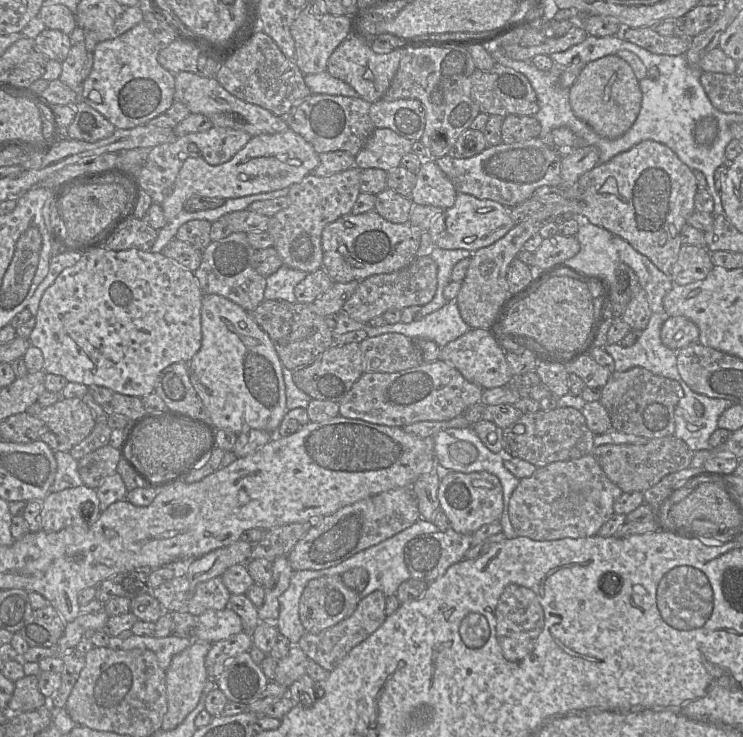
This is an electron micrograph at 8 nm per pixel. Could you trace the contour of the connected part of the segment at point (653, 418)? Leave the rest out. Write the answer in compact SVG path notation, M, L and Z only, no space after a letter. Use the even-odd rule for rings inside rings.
M635 366L624 372L611 372L607 383L601 388L599 401L606 408L614 430L654 439L674 435L674 410L682 397L683 390L676 380Z

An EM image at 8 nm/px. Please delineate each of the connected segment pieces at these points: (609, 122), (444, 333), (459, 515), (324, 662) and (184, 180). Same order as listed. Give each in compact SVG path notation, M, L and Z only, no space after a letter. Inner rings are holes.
M616 54L587 63L570 88L574 114L598 135L608 139L619 138L632 127L639 115L641 102L642 92L633 69Z
M448 301L440 309L429 313L421 320L411 323L398 322L371 327L364 324L364 331L369 337L386 333L400 333L410 339L424 338L434 341L439 347L457 339L470 330L462 319L455 301Z
M443 470L438 499L451 527L460 534L472 535L483 525L499 522L504 508L501 482L497 476L486 471L466 474Z
M374 591L361 598L353 614L336 625L320 633L306 632L298 642L298 646L305 652L309 659L314 660L327 671L335 669L348 653L358 644L367 639L385 621L386 596L382 591Z
M290 128L275 134L260 134L251 137L246 145L229 161L217 166L206 163L202 158L186 158L177 175L172 192L164 199L160 206L166 222L169 222L183 210L185 201L192 196L222 198L226 200L279 189L288 189L291 185L299 183L304 177L311 174L318 164L319 154L315 152L313 146Z

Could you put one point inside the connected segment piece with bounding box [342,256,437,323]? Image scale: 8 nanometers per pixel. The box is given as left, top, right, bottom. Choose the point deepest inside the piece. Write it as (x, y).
(414, 285)

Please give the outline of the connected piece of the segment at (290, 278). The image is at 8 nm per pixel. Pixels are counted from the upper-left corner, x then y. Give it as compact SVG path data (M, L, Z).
M283 264L276 272L266 277L264 300L298 302L294 294L294 288L307 274Z

